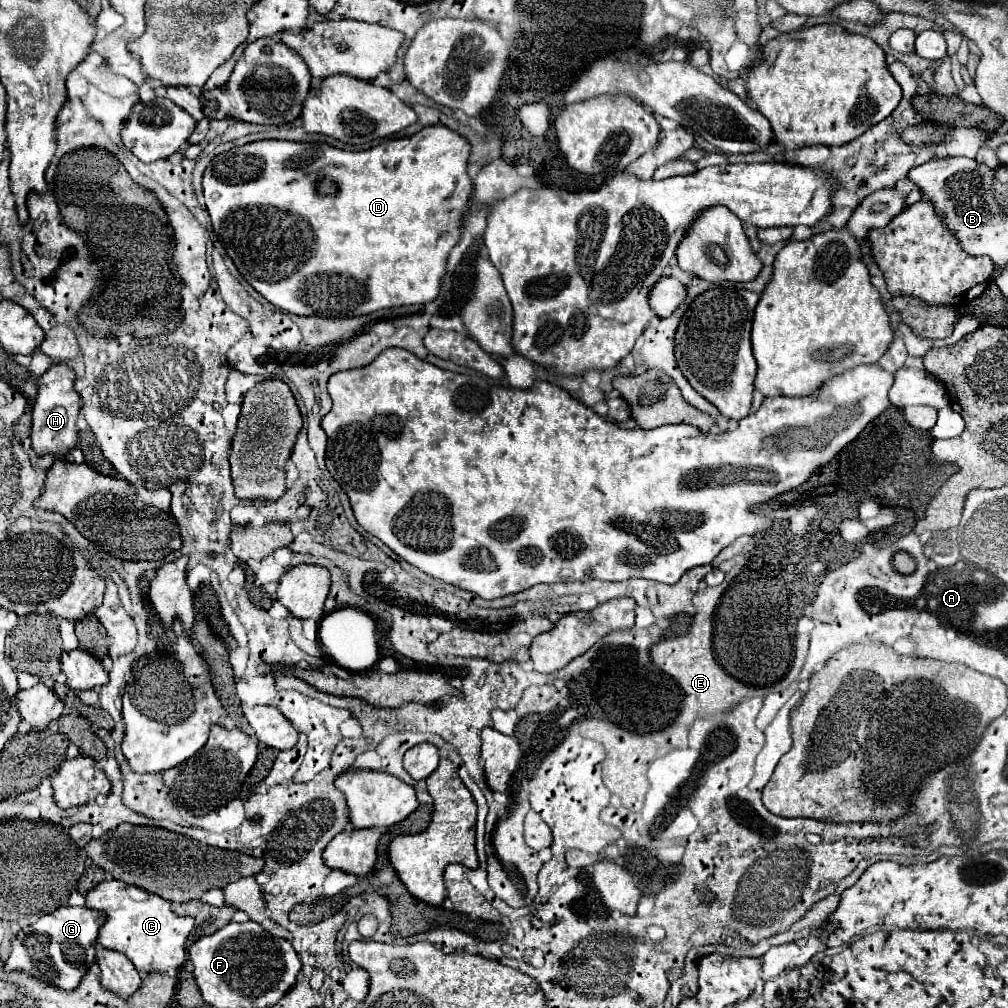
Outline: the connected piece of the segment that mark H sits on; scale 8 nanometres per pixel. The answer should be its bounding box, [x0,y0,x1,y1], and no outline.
[32,364,80,456]

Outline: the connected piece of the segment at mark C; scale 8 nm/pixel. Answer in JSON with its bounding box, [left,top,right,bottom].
[86,880,194,972]

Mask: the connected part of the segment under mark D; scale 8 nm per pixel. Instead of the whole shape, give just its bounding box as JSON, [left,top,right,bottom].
[204,124,472,318]

